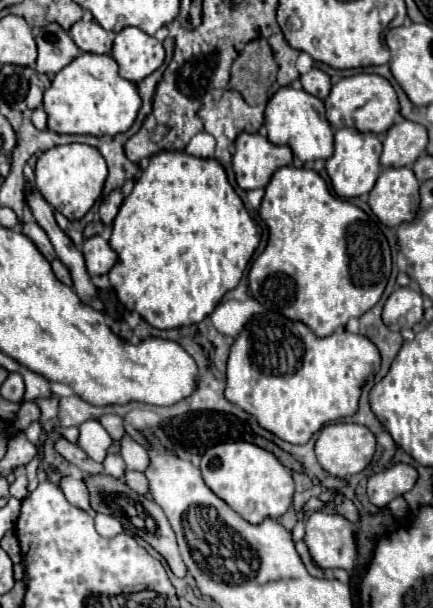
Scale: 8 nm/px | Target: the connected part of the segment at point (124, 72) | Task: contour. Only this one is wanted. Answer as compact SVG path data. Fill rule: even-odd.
M125 27L113 41L111 57L117 61L119 75L123 79L139 83L161 67L165 49L155 37L143 33L141 29Z

